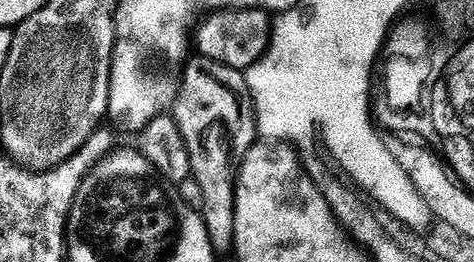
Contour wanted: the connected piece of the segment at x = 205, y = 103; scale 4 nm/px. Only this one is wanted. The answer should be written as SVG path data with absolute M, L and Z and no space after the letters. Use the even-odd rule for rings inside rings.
M198 55L196 59L190 59L184 65L185 73L179 76L177 101L173 104L171 115L183 134L183 142L187 142L191 180L197 183L201 200L205 203L203 215L209 235L214 241L225 239L225 242L229 242L233 239L237 197L238 169L235 164L233 168L233 160L240 161L254 143L255 112L246 99L250 90L242 69L223 66L203 55ZM241 96L245 96L245 100Z

